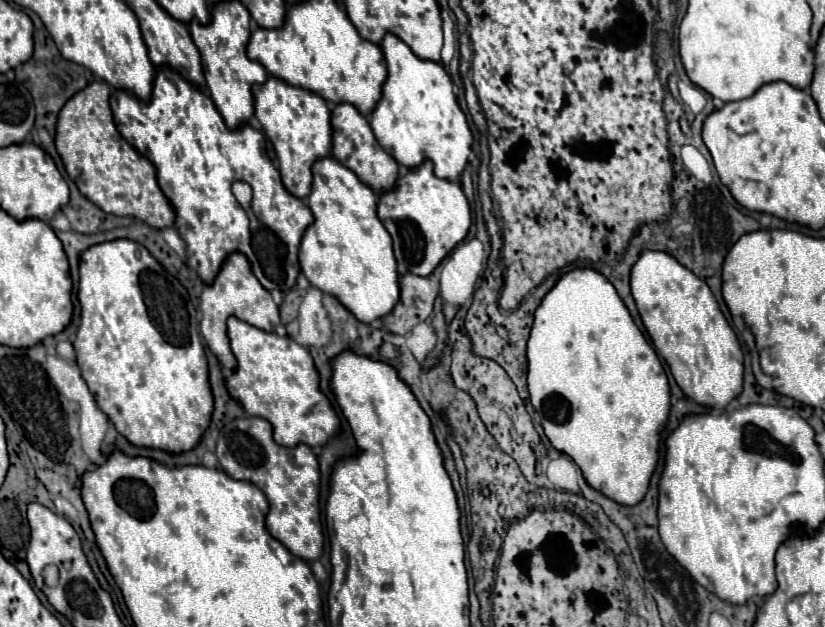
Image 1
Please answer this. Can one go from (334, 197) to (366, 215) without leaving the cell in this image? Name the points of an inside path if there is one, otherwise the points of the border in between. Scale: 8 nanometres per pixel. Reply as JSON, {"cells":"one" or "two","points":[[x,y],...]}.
{"cells":"one","points":[[348,204]]}

